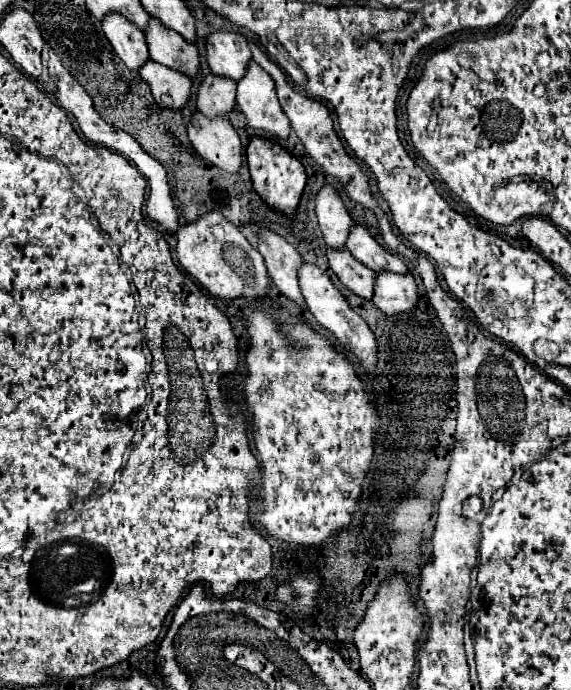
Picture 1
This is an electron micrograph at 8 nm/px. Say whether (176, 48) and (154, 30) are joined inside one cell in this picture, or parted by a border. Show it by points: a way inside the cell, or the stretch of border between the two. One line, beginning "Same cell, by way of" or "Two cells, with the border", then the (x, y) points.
Same cell, by way of (163, 44)

